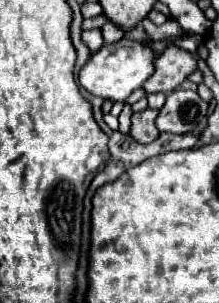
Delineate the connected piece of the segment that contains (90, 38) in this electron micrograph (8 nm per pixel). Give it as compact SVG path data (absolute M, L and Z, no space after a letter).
M99 29L83 31L83 33L81 33L81 39L83 39L83 43L89 47L89 51L91 51L91 53L99 51L99 49L101 49L101 45L103 45L103 37L101 37L101 31L99 31Z

